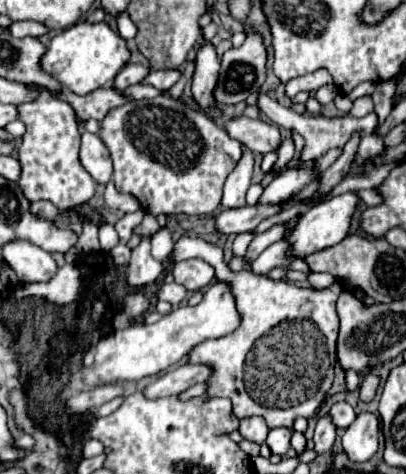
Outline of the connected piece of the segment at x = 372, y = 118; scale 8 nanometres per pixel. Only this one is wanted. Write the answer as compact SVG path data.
M261 94L261 96L259 96L259 110L265 112L271 122L275 122L275 124L279 124L279 126L283 126L283 128L291 128L291 130L299 132L299 134L305 138L305 148L303 148L303 152L299 154L301 160L317 160L319 156L323 156L323 154L325 154L327 150L331 150L331 148L343 148L345 142L349 140L351 132L359 130L361 136L365 136L365 134L373 132L373 128L377 126L377 114L375 114L375 112L367 114L365 118L351 118L351 116L347 116L347 118L301 116L301 114L293 112L291 108L285 108L285 106L277 104L277 102L271 100L267 94Z

